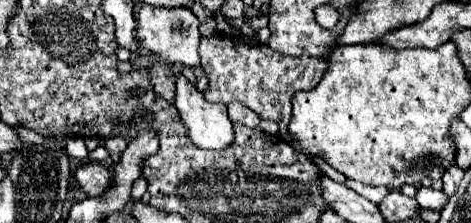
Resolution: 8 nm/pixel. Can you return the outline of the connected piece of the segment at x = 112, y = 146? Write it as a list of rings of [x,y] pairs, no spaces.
[[[123,136],[109,138],[105,141],[104,146],[110,156],[115,152],[122,152],[127,147],[126,138]]]

